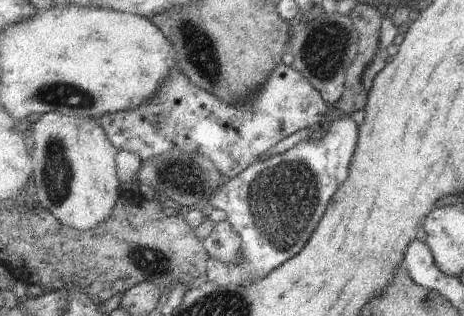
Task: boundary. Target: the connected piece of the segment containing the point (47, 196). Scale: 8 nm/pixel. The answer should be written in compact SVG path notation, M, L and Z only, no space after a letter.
M47 112L30 125L28 134L34 141L31 154L34 159L34 185L38 203L49 210L59 221L78 230L95 229L104 224L115 211L122 195L121 182L117 177L115 155L118 149L108 138L95 118L65 117L59 112Z

